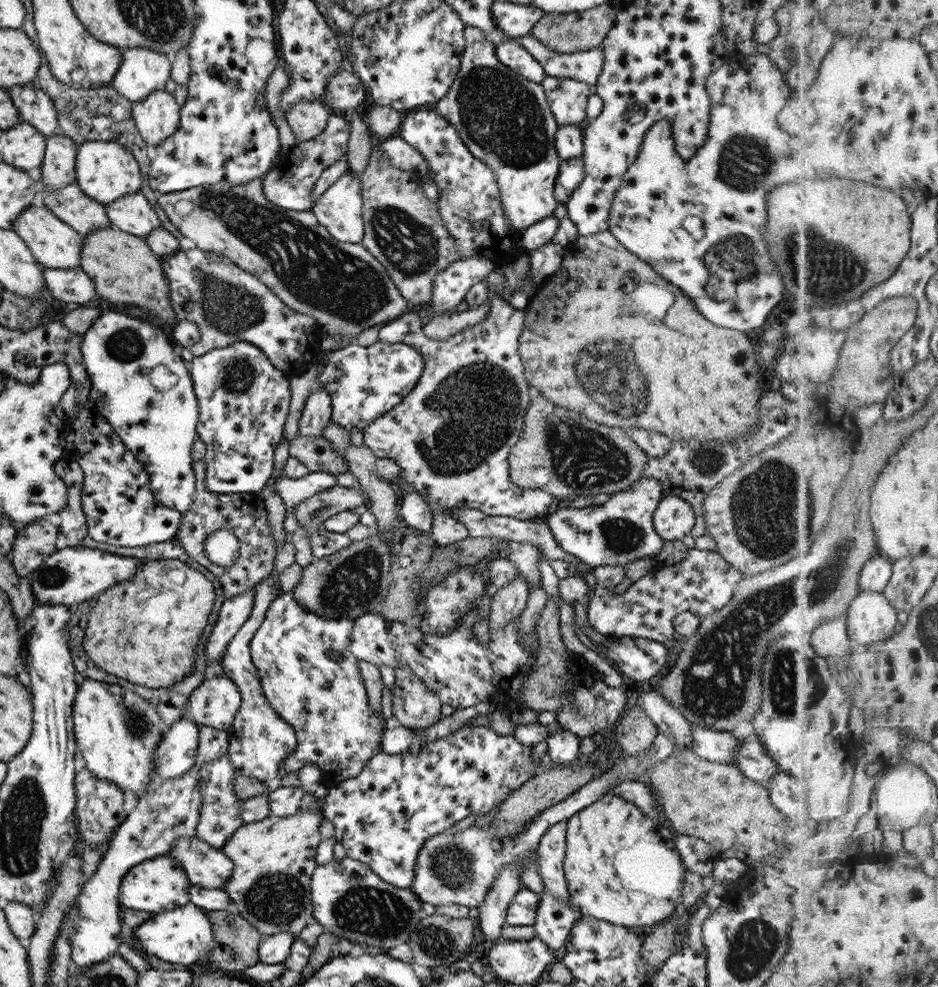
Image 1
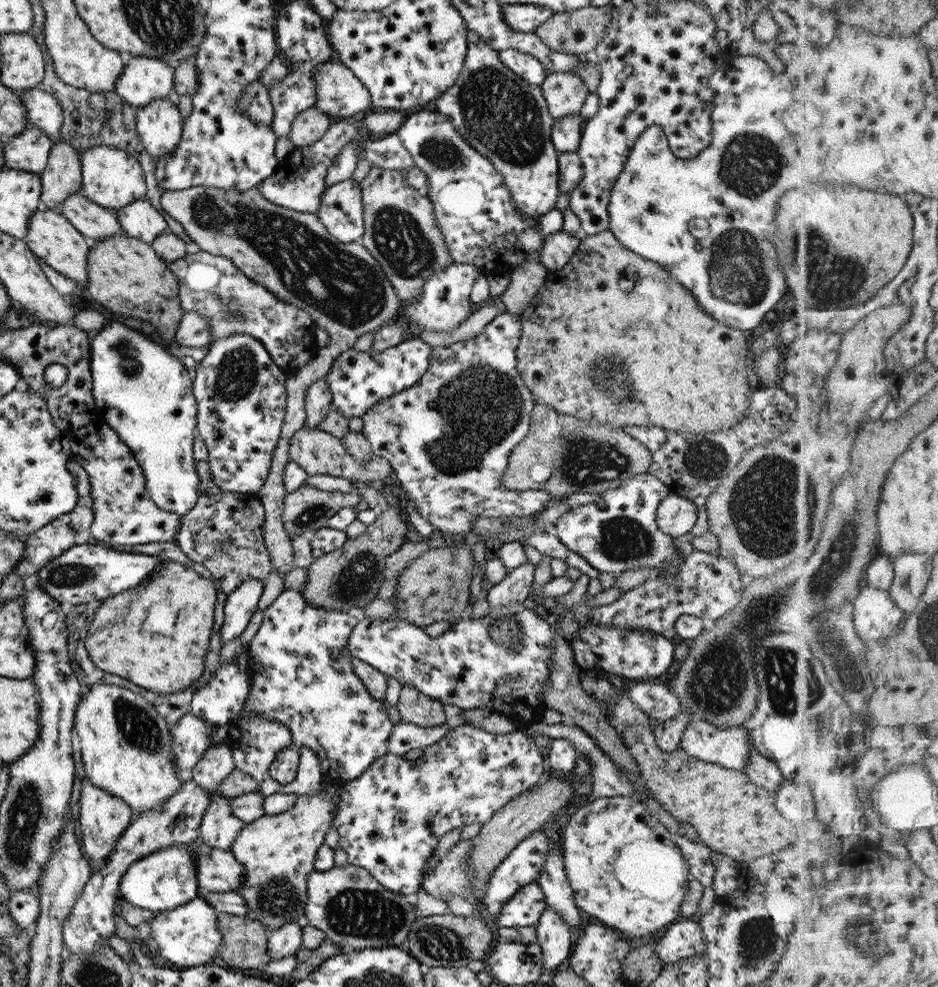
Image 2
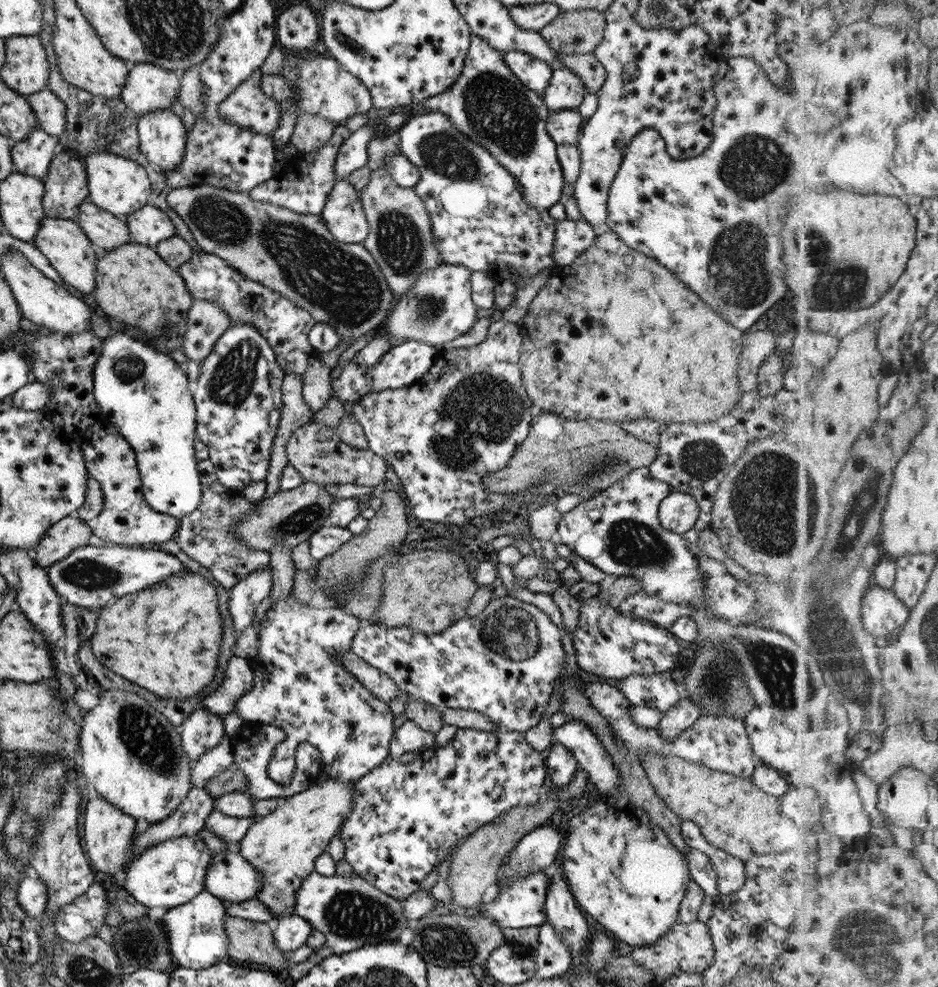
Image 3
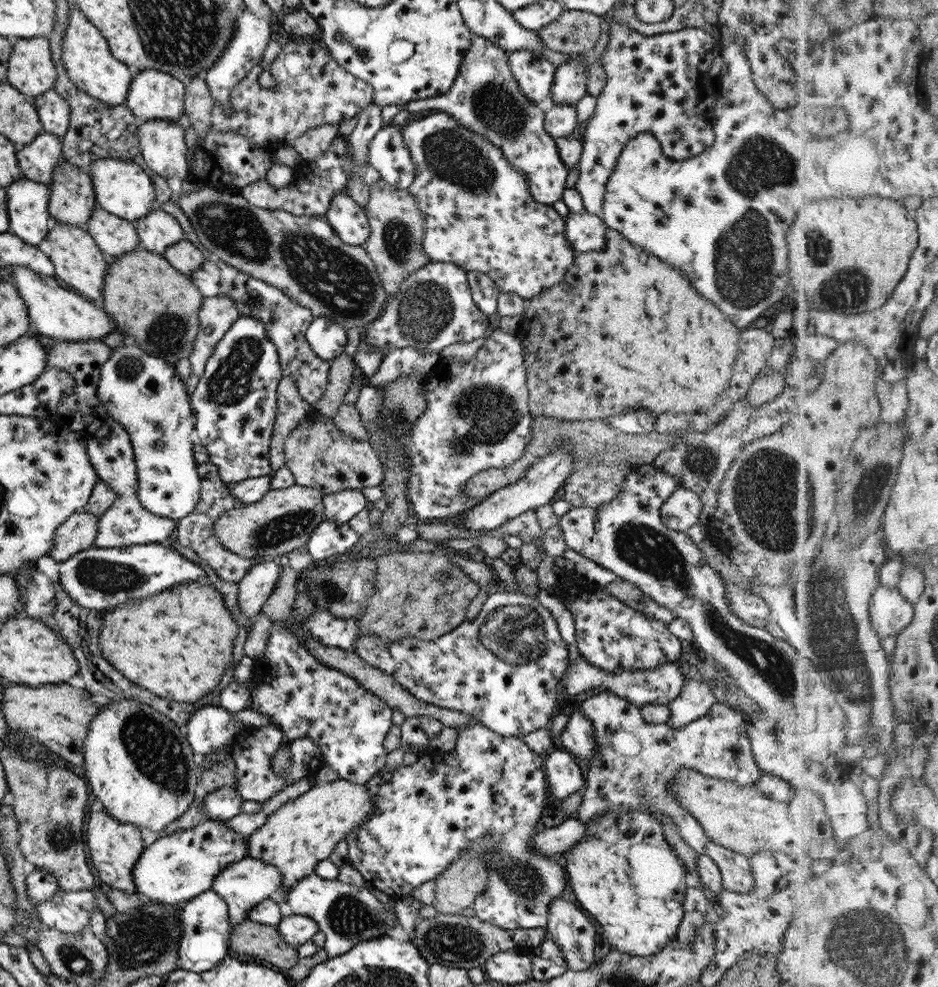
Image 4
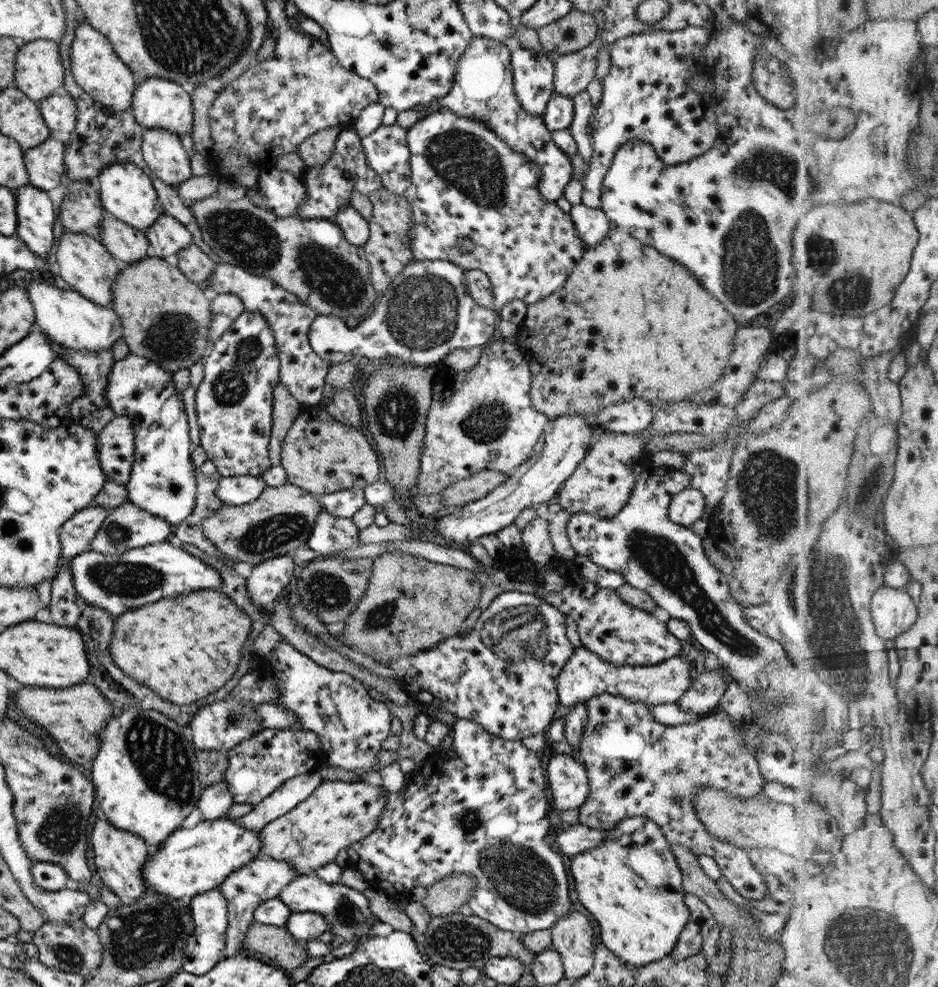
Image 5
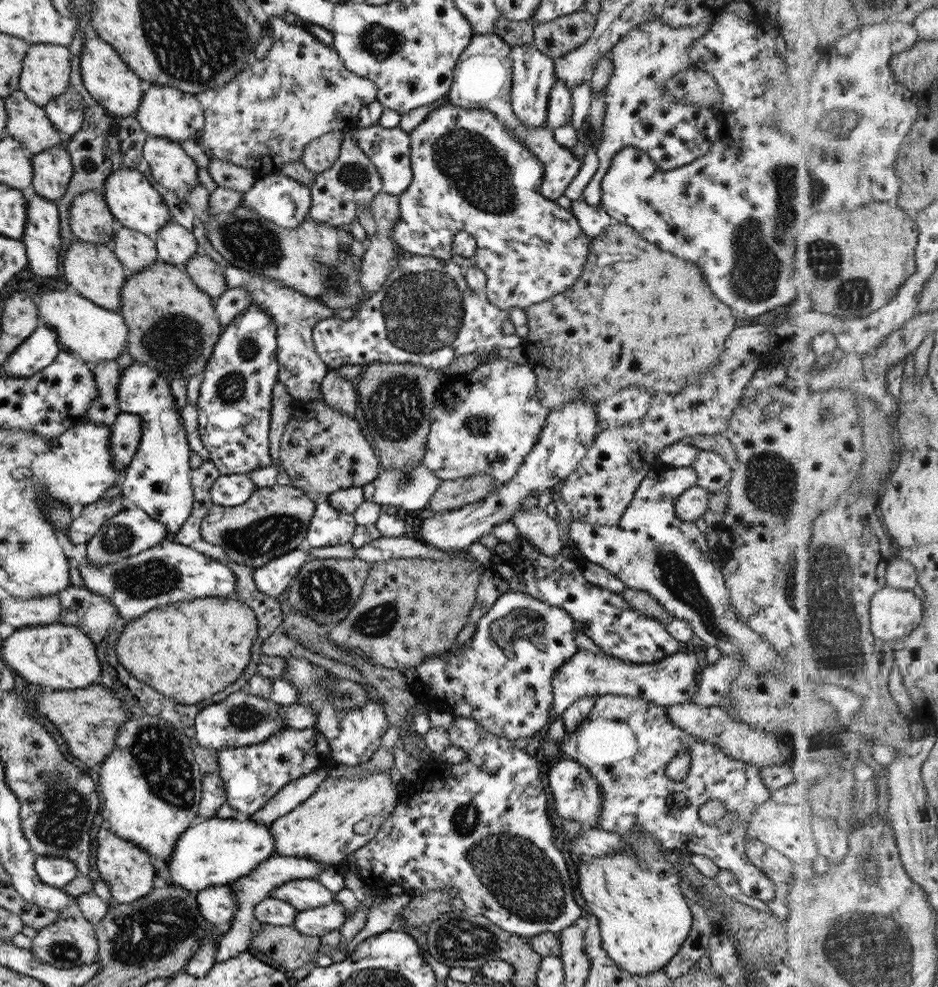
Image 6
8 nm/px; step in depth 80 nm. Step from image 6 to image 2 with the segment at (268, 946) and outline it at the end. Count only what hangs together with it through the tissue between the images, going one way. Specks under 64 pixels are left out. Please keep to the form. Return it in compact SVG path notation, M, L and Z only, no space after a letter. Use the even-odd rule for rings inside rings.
M216 914L217 931L221 934L221 952L216 958L219 967L237 967L243 971L259 969L268 962L268 930L248 916Z

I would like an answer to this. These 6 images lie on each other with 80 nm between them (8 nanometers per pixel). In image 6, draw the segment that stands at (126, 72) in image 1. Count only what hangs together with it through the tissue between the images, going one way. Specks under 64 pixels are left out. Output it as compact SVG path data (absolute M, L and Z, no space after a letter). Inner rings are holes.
M150 84L144 85L140 100L133 117L149 136L166 138L180 144L201 134L204 117L195 95L185 94L174 86Z

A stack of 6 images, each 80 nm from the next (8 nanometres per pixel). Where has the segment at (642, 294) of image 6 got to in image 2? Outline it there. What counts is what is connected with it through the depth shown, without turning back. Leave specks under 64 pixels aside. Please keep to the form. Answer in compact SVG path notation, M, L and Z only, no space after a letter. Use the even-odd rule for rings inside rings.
M608 230L598 232L593 235L585 235L583 239L579 241L577 245L577 250L573 253L573 256L558 270L548 273L544 283L541 284L540 289L537 290L536 295L530 300L529 305L523 309L520 314L520 337L518 338L519 344L516 348L516 359L517 368L520 377L524 380L528 391L532 395L537 395L540 398L540 402L547 404L554 411L558 413L565 413L578 419L585 419L591 422L597 422L605 425L611 425L615 427L625 427L625 426L658 426L665 430L676 430L677 432L686 432L687 434L697 434L698 432L717 432L718 430L725 430L730 426L733 426L738 420L744 417L745 411L748 407L748 400L753 388L747 380L748 373L748 349L747 340L740 330L735 328L729 328L728 326L723 326L723 324L717 324L713 322L705 312L701 312L701 308L697 308L697 302L693 302L693 296L689 296L689 292L685 292L685 288L681 288L681 284L677 284L673 277L668 273L667 270L663 269L658 264L651 262L650 260L645 260L633 252L629 251L609 232Z

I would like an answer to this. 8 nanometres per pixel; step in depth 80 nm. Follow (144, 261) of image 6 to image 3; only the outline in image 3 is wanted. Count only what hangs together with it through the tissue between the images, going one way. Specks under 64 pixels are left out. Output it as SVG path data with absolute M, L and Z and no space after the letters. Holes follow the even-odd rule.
M88 200L78 204L75 223L97 250L97 256L132 242L123 218L99 208Z

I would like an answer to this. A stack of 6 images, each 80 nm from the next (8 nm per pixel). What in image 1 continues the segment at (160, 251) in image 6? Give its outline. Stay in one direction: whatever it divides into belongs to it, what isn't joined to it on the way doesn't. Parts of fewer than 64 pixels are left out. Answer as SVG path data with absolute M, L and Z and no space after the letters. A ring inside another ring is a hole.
M140 190L104 205L104 211L111 226L133 236L144 238L154 228L161 227Z

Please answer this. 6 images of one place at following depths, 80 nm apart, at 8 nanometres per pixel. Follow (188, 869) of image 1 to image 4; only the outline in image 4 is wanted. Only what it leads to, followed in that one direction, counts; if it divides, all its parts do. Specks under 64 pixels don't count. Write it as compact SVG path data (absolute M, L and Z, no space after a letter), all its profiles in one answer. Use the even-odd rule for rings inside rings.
M247 856L230 862L227 867L222 868L213 879L210 889L223 900L226 908L226 921L231 926L247 919L247 911L280 888L280 880L279 871L274 866Z

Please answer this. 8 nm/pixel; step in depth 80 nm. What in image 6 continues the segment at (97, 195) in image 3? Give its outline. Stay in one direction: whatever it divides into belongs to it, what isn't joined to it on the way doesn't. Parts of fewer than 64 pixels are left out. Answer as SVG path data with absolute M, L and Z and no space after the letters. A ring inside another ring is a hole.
M121 167L118 171L108 174L102 188L101 195L117 225L153 237L161 227L166 225L167 221L171 221L167 205L161 200L157 191L149 185L145 175L137 169Z

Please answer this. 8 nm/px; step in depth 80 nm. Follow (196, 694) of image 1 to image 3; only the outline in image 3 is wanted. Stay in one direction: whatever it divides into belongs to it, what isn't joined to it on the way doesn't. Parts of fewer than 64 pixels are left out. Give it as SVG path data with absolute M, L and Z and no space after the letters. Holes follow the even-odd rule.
M231 657L222 672L221 684L212 693L204 696L199 708L204 708L223 720L226 714L234 712L236 700L250 688L254 678L251 660Z

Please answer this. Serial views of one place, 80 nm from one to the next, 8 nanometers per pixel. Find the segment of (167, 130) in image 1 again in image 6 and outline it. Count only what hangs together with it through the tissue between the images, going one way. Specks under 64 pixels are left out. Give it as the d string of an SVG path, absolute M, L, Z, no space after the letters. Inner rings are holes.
M148 136L142 146L142 155L155 182L170 192L182 195L199 183L197 167L179 143Z

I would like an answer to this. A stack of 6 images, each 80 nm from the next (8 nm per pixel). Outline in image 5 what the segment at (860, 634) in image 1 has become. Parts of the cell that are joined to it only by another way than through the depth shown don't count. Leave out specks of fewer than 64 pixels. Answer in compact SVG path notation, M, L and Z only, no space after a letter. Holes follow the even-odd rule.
M885 586L873 596L872 615L877 634L885 640L895 640L915 626L920 611L906 588Z

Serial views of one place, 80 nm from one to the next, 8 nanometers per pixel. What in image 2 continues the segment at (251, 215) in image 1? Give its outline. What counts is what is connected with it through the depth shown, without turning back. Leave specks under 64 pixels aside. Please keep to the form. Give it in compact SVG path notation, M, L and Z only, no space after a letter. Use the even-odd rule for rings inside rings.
M193 186L185 190L163 191L160 194L161 208L174 218L200 251L212 256L226 258L236 266L247 278L260 284L287 304L304 310L314 324L324 330L329 337L328 343L321 347L313 360L304 364L297 372L288 374L285 381L286 401L284 419L279 438L271 456L269 472L257 496L264 508L264 545L272 560L272 568L279 570L281 578L293 567L293 555L290 538L283 530L281 513L283 513L283 497L287 494L283 488L284 468L289 462L287 450L289 438L304 426L304 396L308 386L318 378L327 374L333 359L343 351L356 347L356 338L366 332L374 332L384 324L397 318L404 301L393 290L386 279L379 263L369 255L360 242L343 244L335 240L321 224L316 213L295 212L277 206L265 200L257 186L238 191L217 187Z

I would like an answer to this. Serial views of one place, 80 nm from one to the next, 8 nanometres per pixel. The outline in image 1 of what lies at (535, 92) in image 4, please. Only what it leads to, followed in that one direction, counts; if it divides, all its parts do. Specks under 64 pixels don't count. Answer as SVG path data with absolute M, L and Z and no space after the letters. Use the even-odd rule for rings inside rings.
M514 40L494 46L497 60L531 82L540 83L546 75L541 65Z

